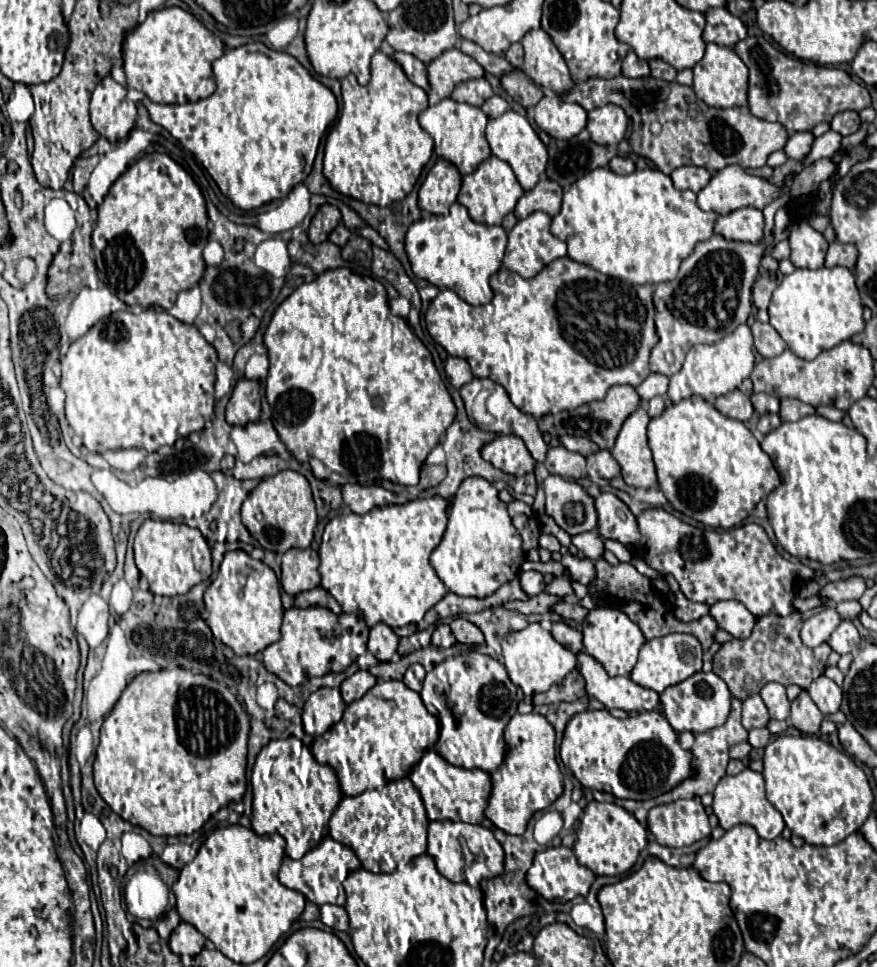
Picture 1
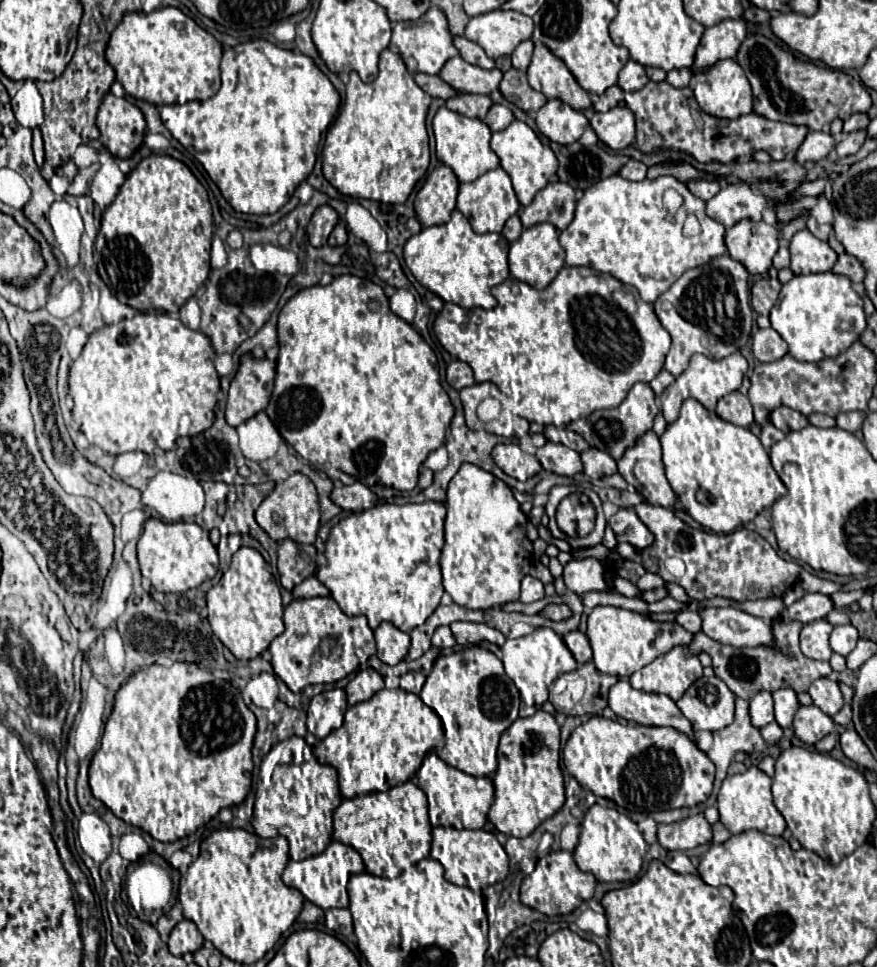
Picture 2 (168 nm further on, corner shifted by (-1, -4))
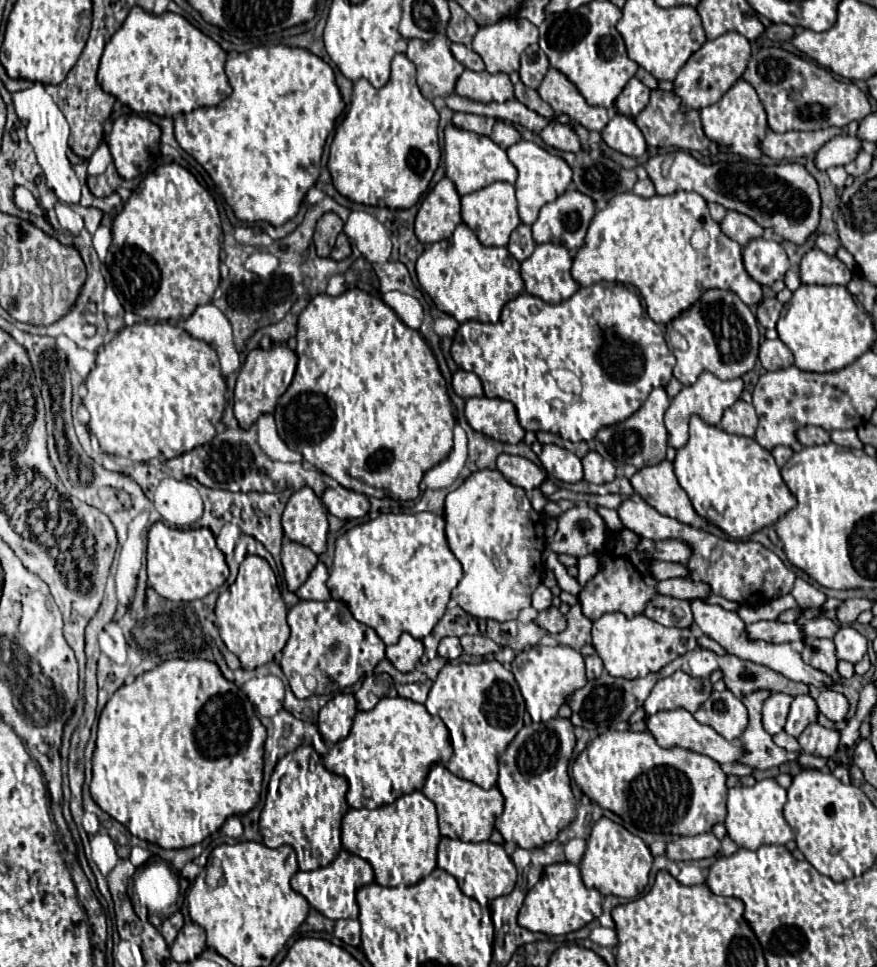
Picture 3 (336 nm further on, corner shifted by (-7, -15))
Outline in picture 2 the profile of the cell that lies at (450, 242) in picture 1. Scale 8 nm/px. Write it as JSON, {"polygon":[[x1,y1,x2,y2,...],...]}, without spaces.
{"polygon":[[455,210,447,224,423,228,407,240,405,264,425,288,445,302,453,302,463,308,479,306,489,310,497,304,491,288,509,278,507,252,509,242,501,234,475,234,469,220]]}

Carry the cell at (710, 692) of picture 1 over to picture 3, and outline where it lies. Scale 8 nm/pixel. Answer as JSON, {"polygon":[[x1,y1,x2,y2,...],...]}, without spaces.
{"polygon":[[729,689,721,693,713,691,693,717,703,725,713,727,727,741,735,741,747,727,747,709]]}

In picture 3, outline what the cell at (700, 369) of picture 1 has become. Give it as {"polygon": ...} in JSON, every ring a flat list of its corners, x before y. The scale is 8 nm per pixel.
{"polygon":[[703,371,697,379,695,385,683,387,679,395,671,401,669,409,665,411,665,427,669,433,669,445,679,449,687,443,687,429,689,429,689,417,695,413,701,419,705,419,709,425,719,425,723,411,731,407,735,401,739,401,743,391,743,379,731,379,731,381,721,381,715,375,709,375,709,371]]}

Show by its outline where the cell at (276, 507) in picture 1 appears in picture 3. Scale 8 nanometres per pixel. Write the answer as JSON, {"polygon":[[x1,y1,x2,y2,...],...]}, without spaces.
{"polygon":[[311,487,295,491,283,511,285,535,321,555,327,541,327,509]]}

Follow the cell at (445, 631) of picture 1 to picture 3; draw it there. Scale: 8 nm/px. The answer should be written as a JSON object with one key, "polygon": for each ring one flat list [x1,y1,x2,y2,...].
{"polygon":[[445,637,445,639,441,639,441,643,439,643,439,655,443,659,451,659,453,661,461,653,463,651,461,651,461,645,459,645,459,637]]}

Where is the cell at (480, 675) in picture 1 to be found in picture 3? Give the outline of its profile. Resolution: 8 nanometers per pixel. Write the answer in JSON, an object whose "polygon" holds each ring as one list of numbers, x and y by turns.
{"polygon":[[495,659,457,665,447,663,439,671,425,707,449,729,453,757,449,759,447,769,461,779,467,779,483,789,491,789,497,783,499,755,523,727,525,701,513,673]]}

